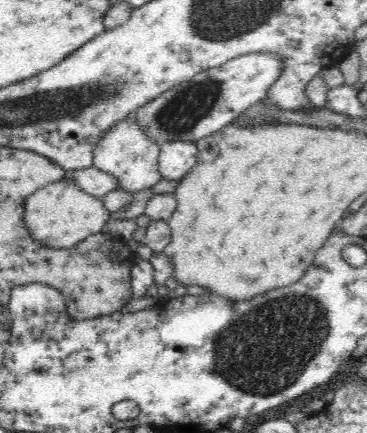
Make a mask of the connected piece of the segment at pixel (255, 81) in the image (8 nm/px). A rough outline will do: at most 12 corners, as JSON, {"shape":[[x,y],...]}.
{"shape":[[244,54],[141,106],[161,145],[195,143],[265,98],[281,55]]}

